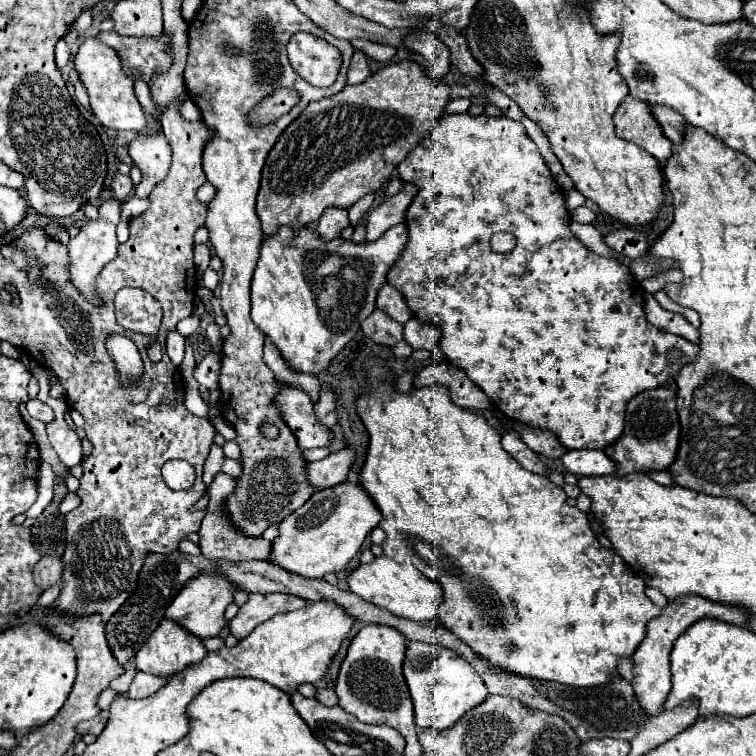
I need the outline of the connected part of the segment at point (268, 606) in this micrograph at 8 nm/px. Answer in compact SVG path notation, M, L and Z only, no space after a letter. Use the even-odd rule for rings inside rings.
M251 593L249 601L243 607L239 607L239 613L229 623L229 629L237 639L243 639L257 625L271 619L273 615L295 611L295 609L301 609L305 605L307 605L307 601L297 597L297 595L285 595L285 593L257 595L257 593Z

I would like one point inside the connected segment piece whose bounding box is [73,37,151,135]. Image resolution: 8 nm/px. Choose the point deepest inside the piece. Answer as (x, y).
(112, 97)

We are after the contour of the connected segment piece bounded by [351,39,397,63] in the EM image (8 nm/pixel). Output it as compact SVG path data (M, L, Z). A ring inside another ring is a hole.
M355 39L351 41L355 49L361 49L367 57L375 59L375 61L381 61L381 63L387 63L395 57L397 49L395 47L389 47L389 45L379 45L379 43L371 43L371 41L363 41L363 39Z

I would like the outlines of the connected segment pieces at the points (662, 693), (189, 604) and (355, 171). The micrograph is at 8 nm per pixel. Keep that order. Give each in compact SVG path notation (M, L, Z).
M685 595L675 599L673 603L669 603L663 609L663 615L657 619L651 619L647 623L647 635L645 639L639 643L639 647L635 649L635 653L631 655L633 661L633 691L637 701L641 703L641 709L645 713L645 717L653 717L659 711L663 711L663 703L669 695L671 689L671 671L669 671L669 653L673 649L675 639L685 633L695 621L703 619L703 617L715 617L739 627L747 627L747 615L737 609L737 607L727 607L727 605L717 605L709 599L697 597L697 595Z
M215 571L197 573L197 577L193 577L189 583L185 583L185 587L173 599L173 603L167 609L167 617L177 621L181 627L185 627L189 633L197 635L199 639L217 637L221 633L221 629L225 627L223 613L225 613L227 605L233 601L235 591L237 591L237 587L233 587L233 583L223 573L215 573Z
M401 61L371 73L359 85L345 85L341 93L309 105L309 109L305 109L305 113L301 113L285 133L281 133L263 165L261 189L257 195L257 215L261 219L263 233L273 235L279 225L291 225L293 229L309 225L311 221L317 221L327 207L349 209L369 191L381 189L413 145L433 131L443 105L449 101L449 93L451 87L447 83L429 79L415 61Z

